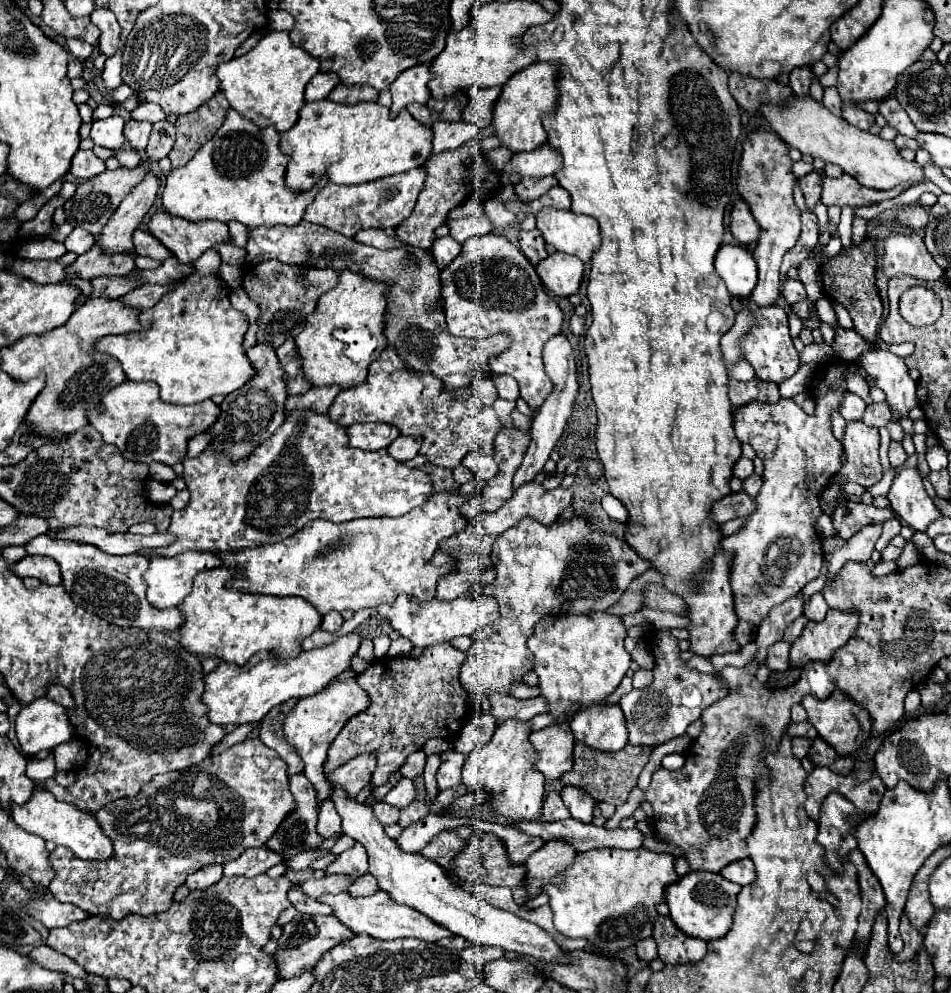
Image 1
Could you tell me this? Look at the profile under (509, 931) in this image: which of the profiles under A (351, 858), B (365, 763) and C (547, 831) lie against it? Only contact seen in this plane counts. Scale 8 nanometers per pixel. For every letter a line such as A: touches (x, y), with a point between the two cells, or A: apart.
A: touches (366, 853)
B: touches (346, 792)
C: apart

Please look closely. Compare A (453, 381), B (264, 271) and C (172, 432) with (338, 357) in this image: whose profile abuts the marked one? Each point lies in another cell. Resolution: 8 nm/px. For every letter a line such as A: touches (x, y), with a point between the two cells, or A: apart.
A: touches (387, 296)
B: touches (317, 301)
C: apart

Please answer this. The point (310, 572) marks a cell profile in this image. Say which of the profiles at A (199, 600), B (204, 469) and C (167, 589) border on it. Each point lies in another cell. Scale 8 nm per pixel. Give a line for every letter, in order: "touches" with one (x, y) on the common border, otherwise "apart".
A: touches (286, 596)
B: touches (330, 521)
C: touches (221, 559)

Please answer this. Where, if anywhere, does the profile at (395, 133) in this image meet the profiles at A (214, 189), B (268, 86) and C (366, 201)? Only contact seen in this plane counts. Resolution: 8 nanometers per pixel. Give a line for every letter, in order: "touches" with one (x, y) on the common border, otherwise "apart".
A: touches (286, 170)
B: touches (297, 120)
C: touches (374, 180)

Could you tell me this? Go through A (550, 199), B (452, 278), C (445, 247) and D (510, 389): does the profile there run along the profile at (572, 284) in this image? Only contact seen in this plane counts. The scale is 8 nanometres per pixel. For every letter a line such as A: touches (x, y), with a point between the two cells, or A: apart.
A: apart
B: touches (540, 278)
C: apart
D: apart

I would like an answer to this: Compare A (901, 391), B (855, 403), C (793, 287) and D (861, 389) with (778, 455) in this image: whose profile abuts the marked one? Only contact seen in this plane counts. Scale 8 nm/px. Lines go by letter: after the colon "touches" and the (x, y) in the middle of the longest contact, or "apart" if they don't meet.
A: touches (866, 372)
B: touches (843, 401)
C: apart
D: touches (855, 373)

